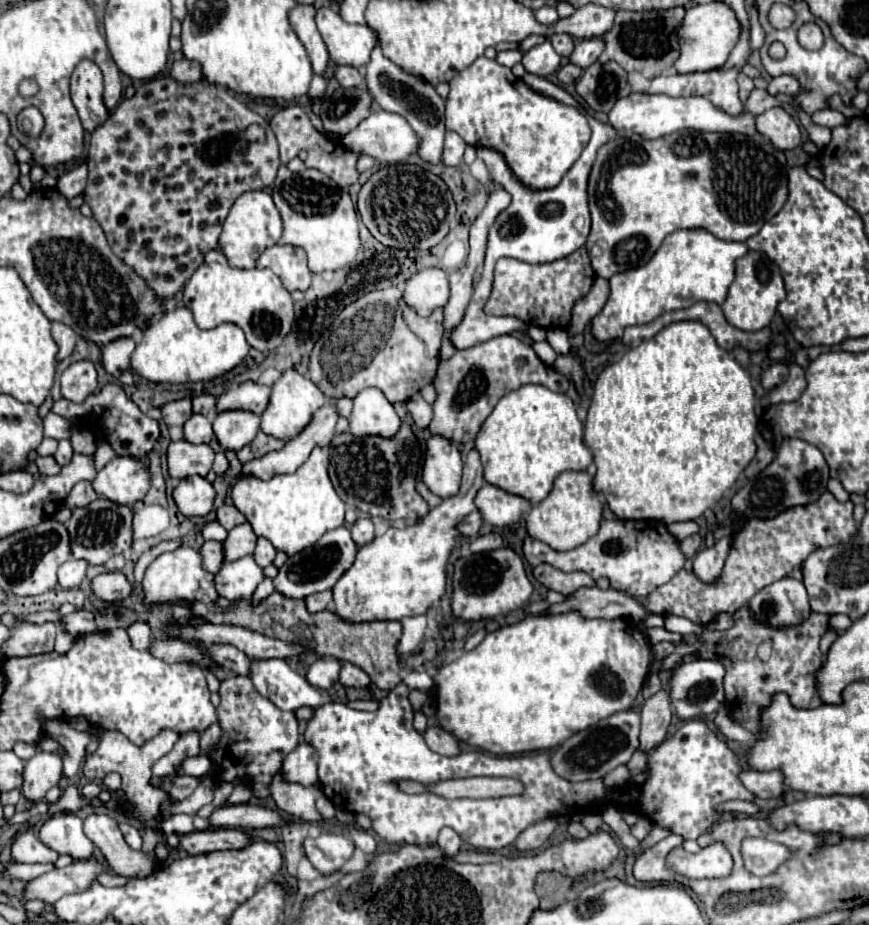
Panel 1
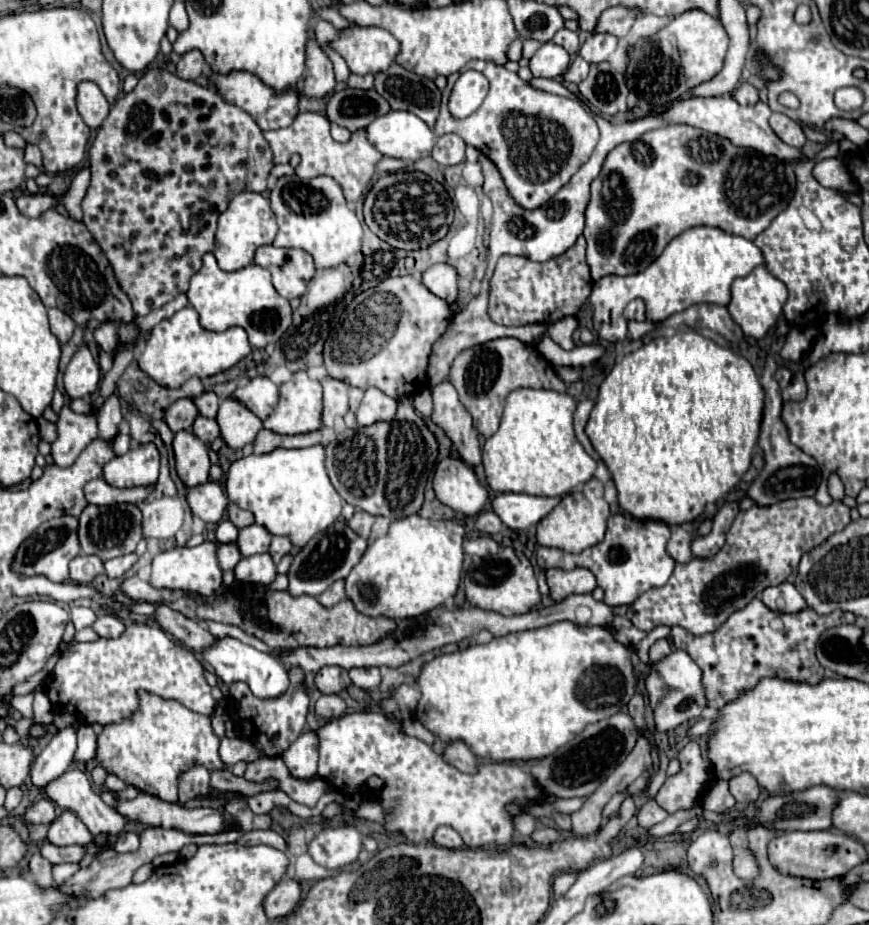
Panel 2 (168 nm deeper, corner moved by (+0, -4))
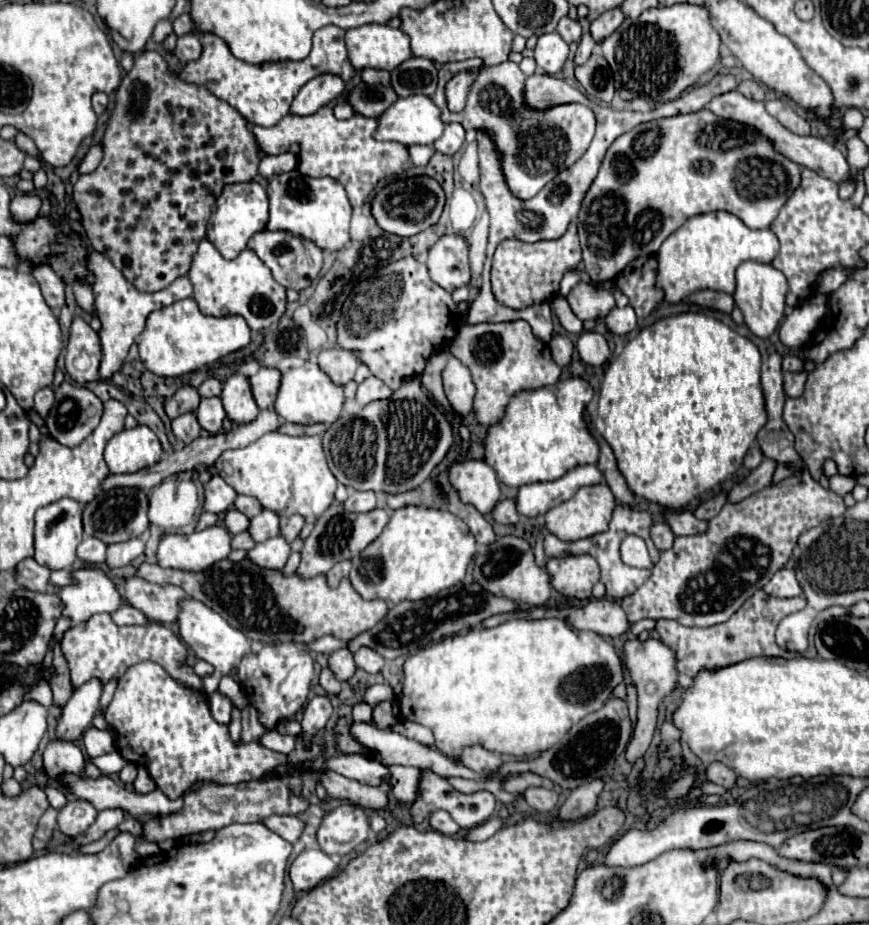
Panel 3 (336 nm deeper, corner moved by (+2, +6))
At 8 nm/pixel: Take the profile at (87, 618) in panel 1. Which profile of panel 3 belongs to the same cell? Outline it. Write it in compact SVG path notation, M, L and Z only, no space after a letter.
M129 604L121 606L111 616L113 616L113 622L119 626L123 626L123 624L151 624L151 620L143 612L139 612L137 608L133 608Z

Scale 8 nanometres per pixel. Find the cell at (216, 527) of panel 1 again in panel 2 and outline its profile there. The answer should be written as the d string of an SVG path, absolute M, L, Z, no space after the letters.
M221 520L219 526L217 526L217 530L215 530L215 540L221 542L221 544L223 542L235 542L237 534L239 534L239 530L229 520Z

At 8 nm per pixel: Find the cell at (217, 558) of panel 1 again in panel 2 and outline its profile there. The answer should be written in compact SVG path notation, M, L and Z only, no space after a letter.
M219 544L219 548L217 548L217 560L219 560L219 566L221 566L223 572L233 570L235 564L241 560L239 548L235 544Z

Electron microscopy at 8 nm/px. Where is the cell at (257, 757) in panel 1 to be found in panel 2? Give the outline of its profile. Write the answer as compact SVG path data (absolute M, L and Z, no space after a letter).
M293 670L293 672L289 672L289 678L291 678L289 690L283 696L269 698L269 700L255 698L251 694L249 686L245 686L245 682L233 682L229 686L231 710L233 710L233 718L237 722L239 736L253 742L261 756L269 756L269 758L281 756L303 732L305 716L309 710L309 696L303 686L305 674L301 670Z

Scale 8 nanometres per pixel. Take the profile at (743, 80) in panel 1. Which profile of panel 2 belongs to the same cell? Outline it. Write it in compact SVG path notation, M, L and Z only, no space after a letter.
M743 82L743 84L735 90L733 98L735 98L741 106L745 106L745 104L755 104L755 102L759 102L759 92L757 92L757 88L751 86L749 82Z

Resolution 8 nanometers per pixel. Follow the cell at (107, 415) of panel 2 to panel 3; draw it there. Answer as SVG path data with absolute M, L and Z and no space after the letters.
M93 252L87 260L87 268L91 268L91 274L95 276L95 284L91 284L91 290L95 294L95 314L101 320L101 344L103 344L103 360L101 360L101 378L111 378L113 372L117 372L131 348L131 344L135 342L135 338L143 332L145 328L145 318L153 312L159 310L163 306L169 306L177 300L189 298L193 292L189 292L189 278L187 276L179 276L175 282L171 282L167 288L159 290L159 292L139 292L133 284L127 282L127 278L111 264L111 260L107 260L103 254Z

